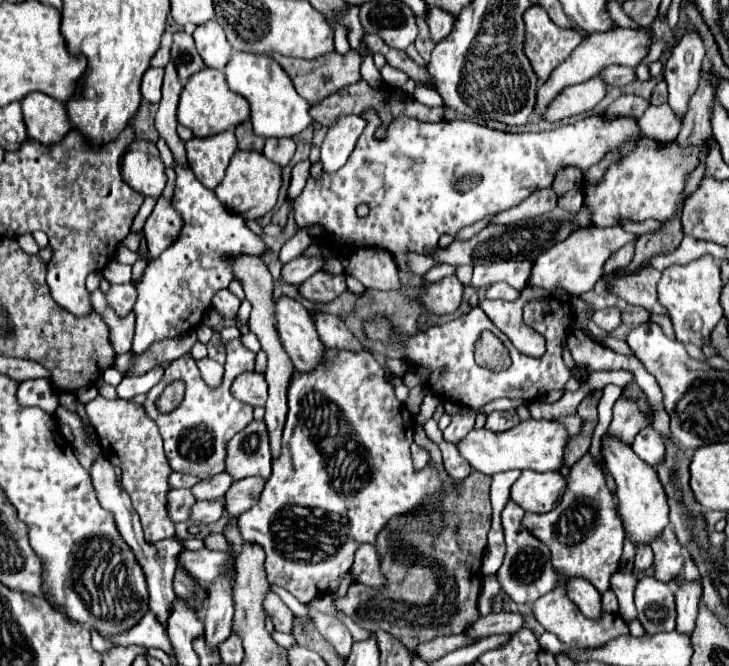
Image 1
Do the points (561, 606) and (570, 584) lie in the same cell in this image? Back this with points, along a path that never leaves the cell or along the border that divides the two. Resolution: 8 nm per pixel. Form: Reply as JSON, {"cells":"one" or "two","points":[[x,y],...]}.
{"cells":"two","points":[[563,583],[567,597],[579,607],[585,617],[591,619],[599,618],[603,613]]}

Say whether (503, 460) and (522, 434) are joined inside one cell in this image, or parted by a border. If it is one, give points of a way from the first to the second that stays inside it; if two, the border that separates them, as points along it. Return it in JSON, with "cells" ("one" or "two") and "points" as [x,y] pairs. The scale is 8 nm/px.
{"cells":"one","points":[[516,447]]}

